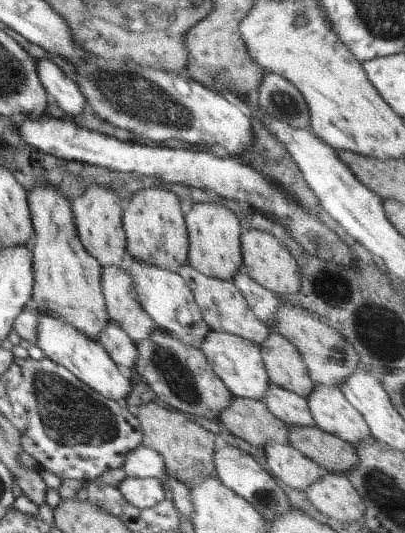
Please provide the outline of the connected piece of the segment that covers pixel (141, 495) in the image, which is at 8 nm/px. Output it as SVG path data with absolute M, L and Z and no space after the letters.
M126 477L118 487L123 498L131 505L144 510L165 500L165 489L157 478Z

